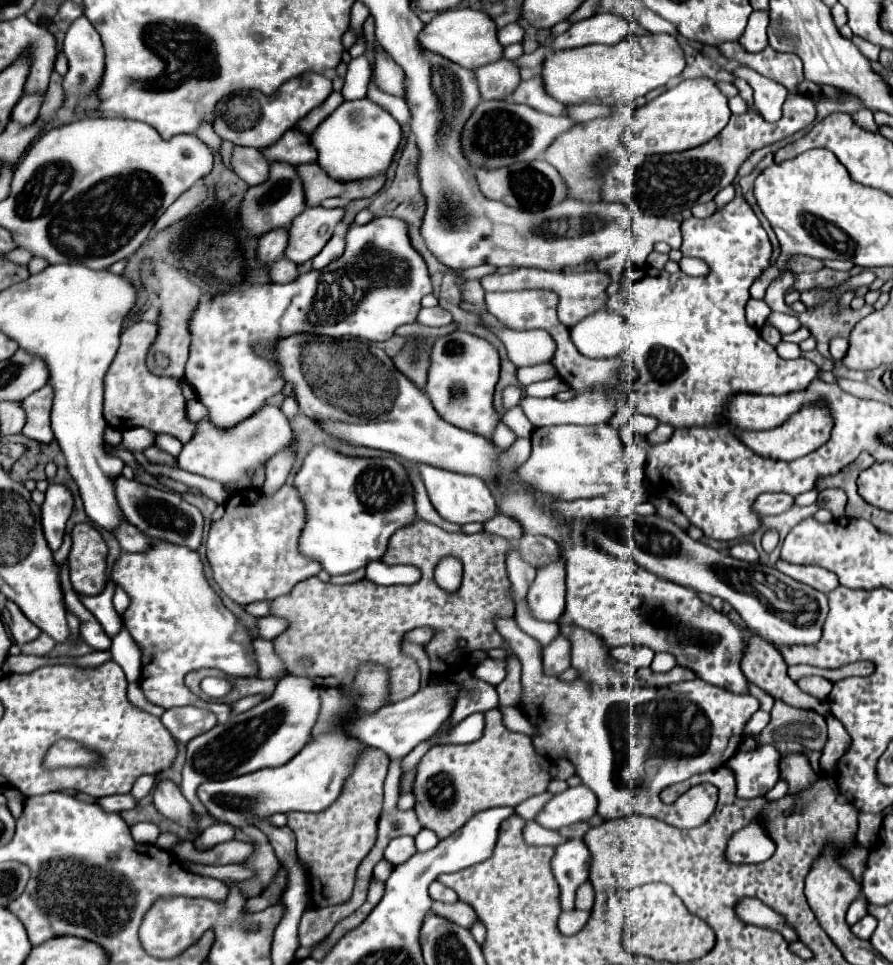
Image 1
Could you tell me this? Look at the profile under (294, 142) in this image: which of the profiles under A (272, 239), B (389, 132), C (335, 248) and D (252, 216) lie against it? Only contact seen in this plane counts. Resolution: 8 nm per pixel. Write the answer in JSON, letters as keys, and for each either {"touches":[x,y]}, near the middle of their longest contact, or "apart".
{"A":"apart","B":{"touches":[313,148]},"C":"apart","D":{"touches":[283,162]}}

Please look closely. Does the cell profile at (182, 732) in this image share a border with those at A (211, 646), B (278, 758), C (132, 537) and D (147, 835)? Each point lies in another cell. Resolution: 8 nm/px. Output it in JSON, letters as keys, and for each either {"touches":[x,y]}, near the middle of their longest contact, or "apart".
{"A":{"touches":[196,707]},"B":{"touches":[200,734]},"C":"apart","D":"apart"}

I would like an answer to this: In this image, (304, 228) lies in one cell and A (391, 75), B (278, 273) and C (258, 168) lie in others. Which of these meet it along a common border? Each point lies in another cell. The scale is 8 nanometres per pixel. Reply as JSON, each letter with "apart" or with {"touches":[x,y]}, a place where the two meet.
{"A":"apart","B":{"touches":[290,260]},"C":"apart"}

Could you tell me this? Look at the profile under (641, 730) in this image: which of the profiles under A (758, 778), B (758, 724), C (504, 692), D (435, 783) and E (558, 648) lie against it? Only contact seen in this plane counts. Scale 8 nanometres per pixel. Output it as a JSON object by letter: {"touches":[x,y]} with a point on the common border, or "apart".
{"A":{"touches":[730,758]},"B":{"touches":[747,721]},"C":{"touches":[520,677]},"D":{"touches":[539,753]},"E":{"touches":[543,667]}}

